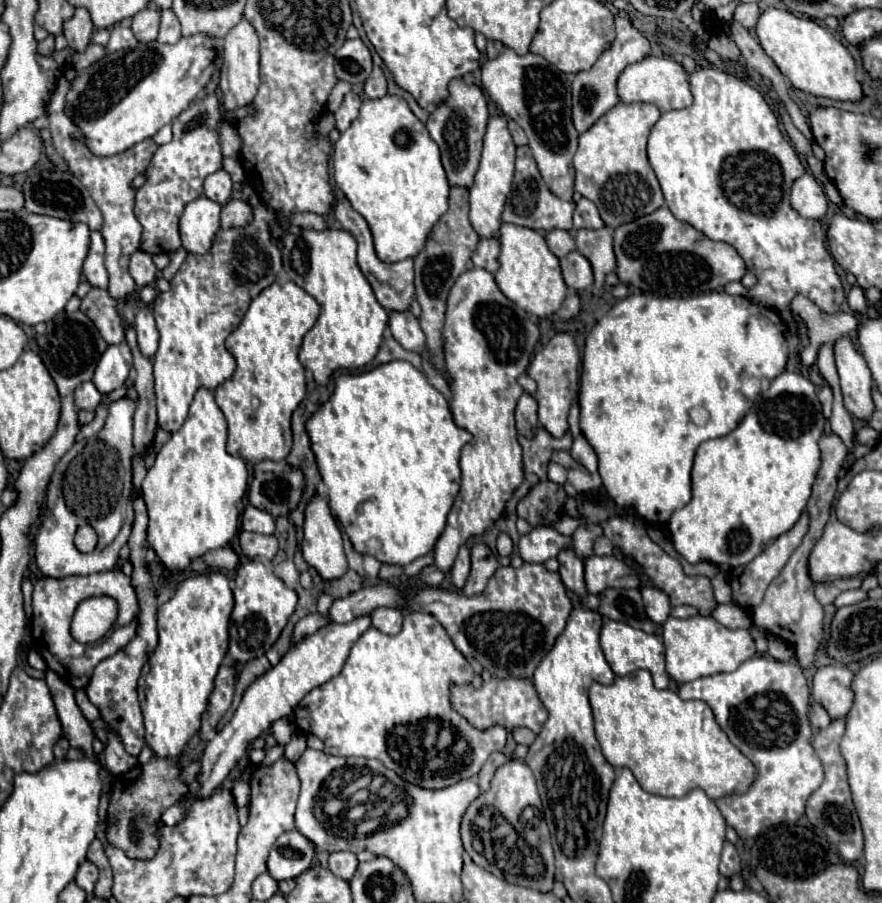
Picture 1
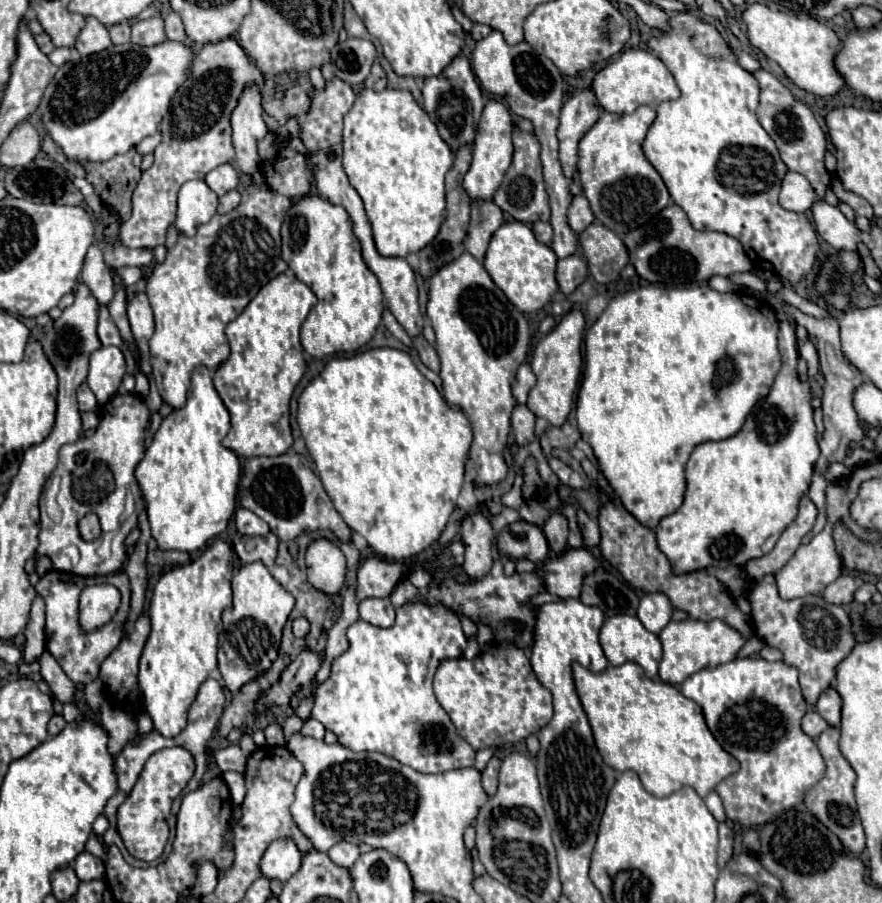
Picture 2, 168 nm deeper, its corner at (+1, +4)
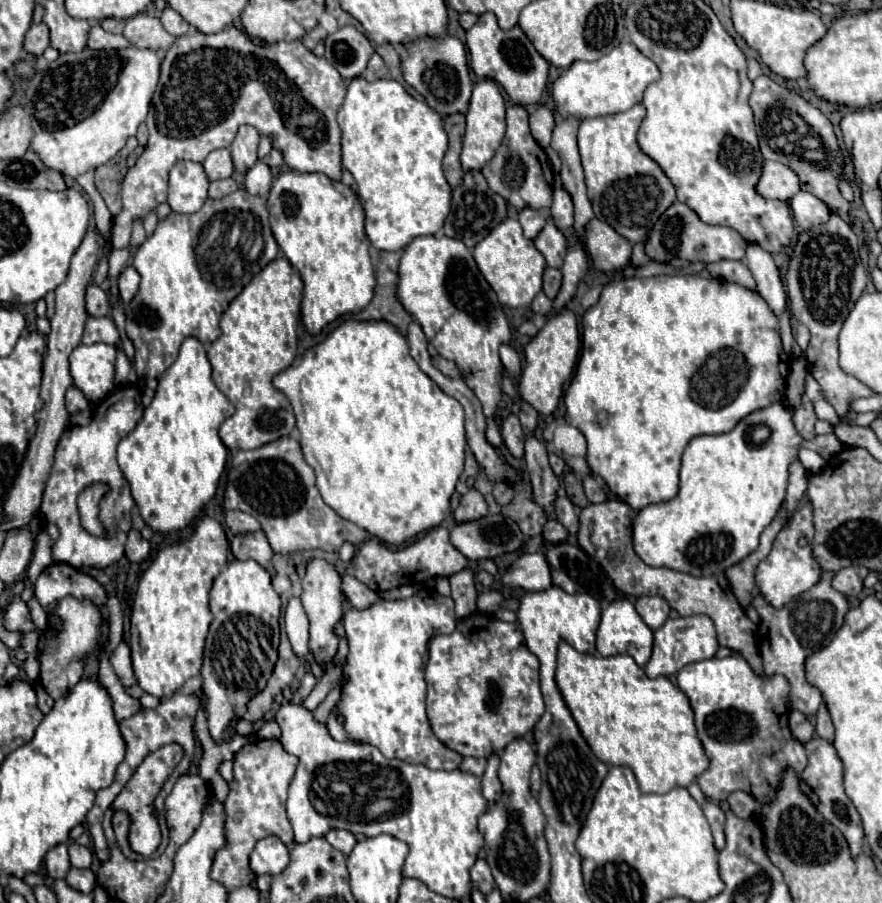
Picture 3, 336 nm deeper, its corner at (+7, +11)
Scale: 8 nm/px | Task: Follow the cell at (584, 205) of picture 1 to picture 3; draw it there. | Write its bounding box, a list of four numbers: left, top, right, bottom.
[550,189,574,231]

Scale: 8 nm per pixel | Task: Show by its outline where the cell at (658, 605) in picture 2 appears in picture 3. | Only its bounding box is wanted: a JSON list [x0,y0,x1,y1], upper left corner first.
[636,595,670,631]

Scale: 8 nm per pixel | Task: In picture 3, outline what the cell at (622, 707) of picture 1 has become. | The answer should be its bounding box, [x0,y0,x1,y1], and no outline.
[556,641,710,793]

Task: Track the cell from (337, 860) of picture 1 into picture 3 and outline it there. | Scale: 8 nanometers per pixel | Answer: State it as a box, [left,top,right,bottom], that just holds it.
[326,829,356,857]

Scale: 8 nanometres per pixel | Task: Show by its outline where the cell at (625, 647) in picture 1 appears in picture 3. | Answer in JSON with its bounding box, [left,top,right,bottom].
[596,599,654,667]

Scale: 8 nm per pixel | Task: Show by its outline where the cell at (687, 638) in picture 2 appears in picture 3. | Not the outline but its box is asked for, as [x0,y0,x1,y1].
[644,615,720,679]

